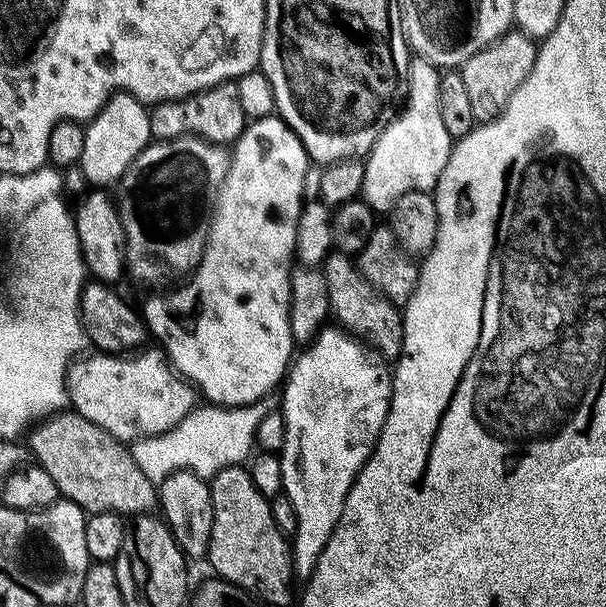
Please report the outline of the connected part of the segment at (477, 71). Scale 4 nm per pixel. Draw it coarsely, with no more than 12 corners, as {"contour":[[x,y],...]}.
{"contour":[[511,29],[461,63],[479,124],[528,77],[535,40]]}

